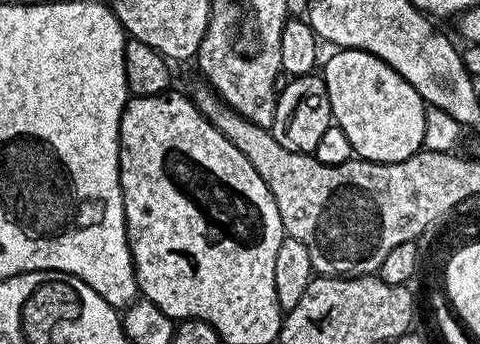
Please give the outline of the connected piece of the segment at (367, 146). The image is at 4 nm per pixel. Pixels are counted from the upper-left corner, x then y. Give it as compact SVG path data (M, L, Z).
M339 48L334 53L322 63L321 77L329 88L334 125L345 132L352 151L364 162L400 162L416 154L423 144L428 107L413 84L364 50Z

